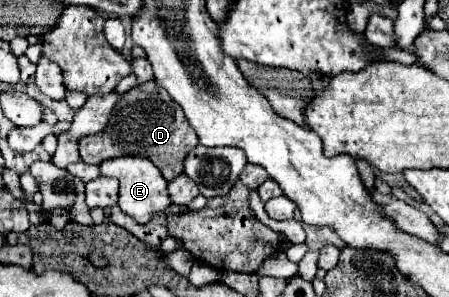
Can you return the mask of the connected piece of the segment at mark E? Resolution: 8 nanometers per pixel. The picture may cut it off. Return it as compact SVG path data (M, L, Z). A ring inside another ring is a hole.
M115 157L115 159L103 161L99 165L99 171L103 177L115 177L119 181L119 207L123 213L127 213L141 225L149 223L155 213L159 213L171 205L171 199L167 195L167 181L161 177L157 167L149 159Z

